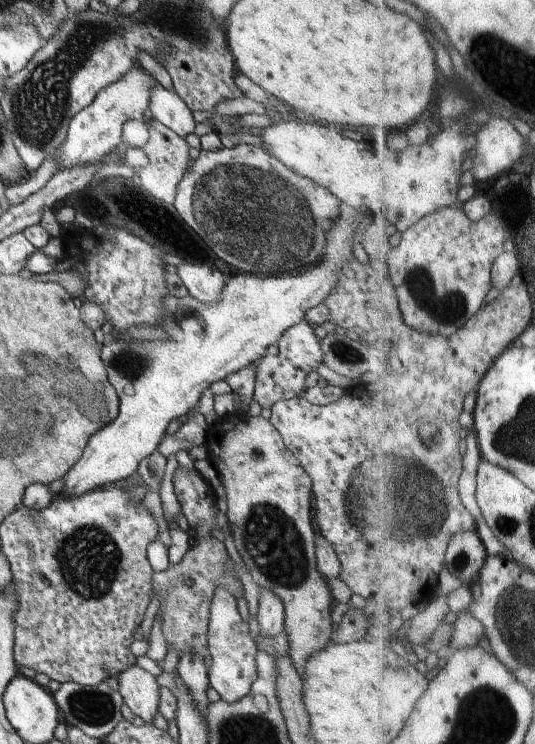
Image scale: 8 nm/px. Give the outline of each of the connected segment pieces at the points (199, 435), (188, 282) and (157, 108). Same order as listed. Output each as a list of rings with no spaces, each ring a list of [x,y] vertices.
[[[191,409],[189,416],[191,417],[186,424],[183,424],[175,434],[164,436],[162,443],[157,449],[164,458],[175,454],[184,449],[194,449],[196,446],[203,445],[205,441],[205,431],[207,424],[205,423],[204,416]]]
[[[190,263],[177,267],[177,275],[194,298],[206,304],[214,304],[222,300],[222,288],[226,286],[228,278],[220,270],[207,265],[191,265]]]
[[[158,84],[150,90],[149,113],[158,119],[164,126],[176,132],[178,136],[186,138],[194,132],[196,123],[191,110],[174,90],[167,90]]]

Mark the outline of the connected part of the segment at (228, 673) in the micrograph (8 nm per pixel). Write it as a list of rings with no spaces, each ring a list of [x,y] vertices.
[[[219,587],[209,607],[207,646],[210,652],[209,682],[221,700],[227,704],[239,702],[250,693],[252,684],[258,679],[255,664],[257,646],[249,634],[249,624],[242,620],[236,598],[223,587]]]

